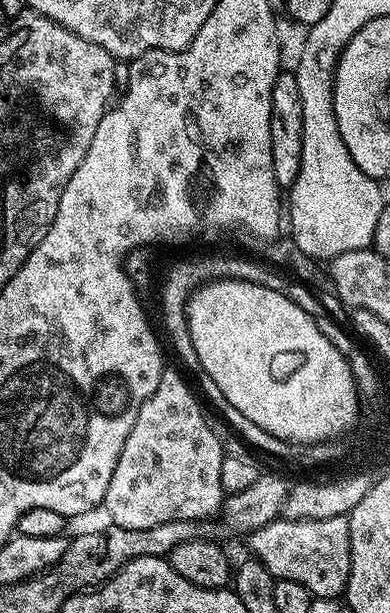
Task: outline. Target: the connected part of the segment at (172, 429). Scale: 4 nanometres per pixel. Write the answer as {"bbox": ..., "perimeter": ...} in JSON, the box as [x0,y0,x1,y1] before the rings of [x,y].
{"bbox":[102,369,226,528],"perimeter":[[[165,369],[163,376],[158,380],[158,388],[148,397],[146,404],[142,404],[142,408],[138,412],[138,420],[134,420],[134,428],[130,428],[130,436],[126,436],[126,440],[122,444],[122,456],[118,456],[118,464],[114,464],[114,476],[110,476],[110,485],[106,487],[106,496],[102,503],[102,510],[108,513],[107,521],[113,526],[122,528],[154,528],[154,524],[166,524],[170,520],[190,520],[203,523],[204,518],[215,519],[219,515],[226,497],[220,479],[221,457],[218,439],[207,426],[206,412],[200,407],[199,400],[192,395],[187,380],[176,370]]]}

